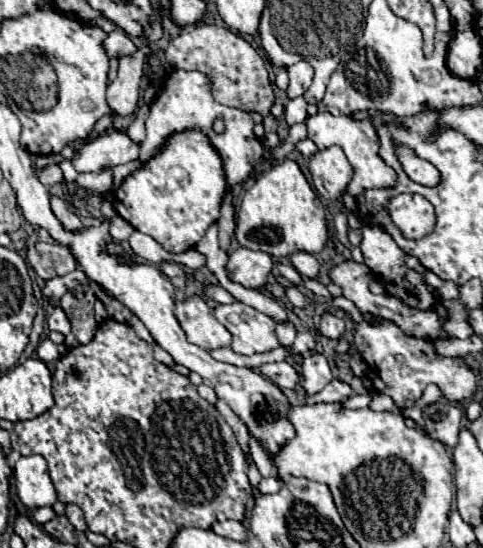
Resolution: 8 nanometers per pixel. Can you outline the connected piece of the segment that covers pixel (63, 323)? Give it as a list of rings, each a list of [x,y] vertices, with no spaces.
[[[55,307],[53,313],[47,317],[47,325],[51,331],[59,331],[63,335],[69,335],[71,333],[71,325],[69,325],[69,319],[65,317],[63,309],[61,307]]]

